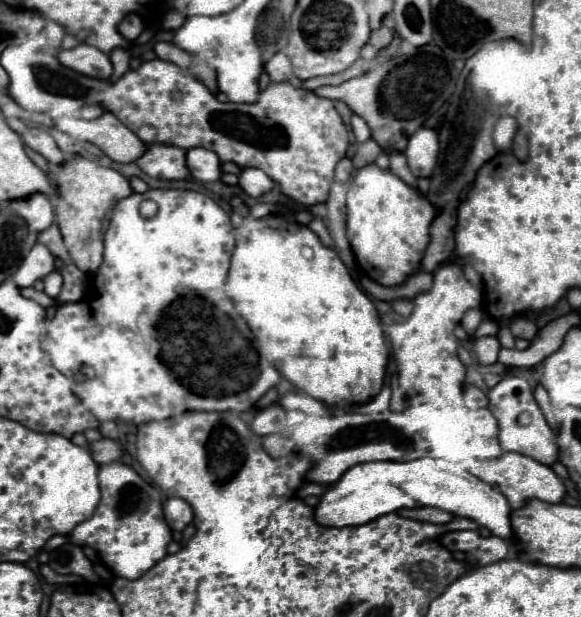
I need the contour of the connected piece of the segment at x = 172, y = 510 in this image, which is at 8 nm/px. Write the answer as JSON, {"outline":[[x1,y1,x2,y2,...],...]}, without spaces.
{"outline":[[169,498,163,510,165,510,165,520,173,530,183,530,193,520,191,506,181,498]]}

